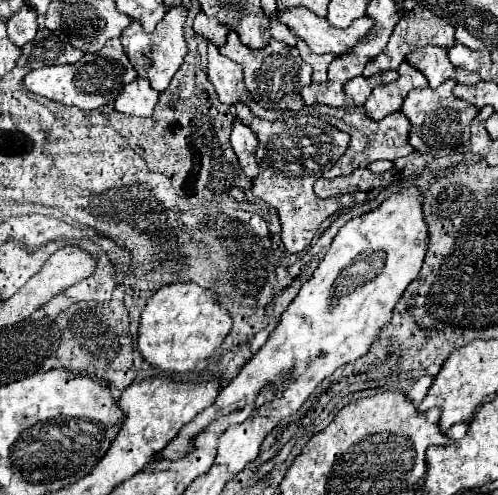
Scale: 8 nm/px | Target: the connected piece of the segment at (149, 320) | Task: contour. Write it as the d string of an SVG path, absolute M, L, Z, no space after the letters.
M173 283L165 285L165 289L159 289L145 305L139 321L139 353L147 363L161 371L169 373L189 373L197 369L197 363L207 361L215 355L215 351L221 347L225 337L231 331L231 317L225 307L219 305L215 299L215 293L209 289L203 289L195 283Z

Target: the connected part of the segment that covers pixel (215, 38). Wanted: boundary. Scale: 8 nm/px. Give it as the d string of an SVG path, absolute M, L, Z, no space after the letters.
M203 11L195 17L193 29L195 29L195 33L199 33L199 35L203 35L207 41L211 41L215 47L225 45L225 35L227 35L227 29L225 29L223 25L219 25L215 19L207 17Z

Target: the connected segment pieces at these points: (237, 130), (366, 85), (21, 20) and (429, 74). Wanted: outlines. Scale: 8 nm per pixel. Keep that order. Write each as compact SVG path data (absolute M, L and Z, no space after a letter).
M239 119L233 123L231 131L231 147L241 163L241 169L249 179L257 177L257 163L255 163L255 149L257 149L257 137L253 131L247 129Z
M373 75L373 77L369 77L369 79L365 79L365 77L355 77L353 81L345 83L345 93L347 93L349 97L353 97L353 101L355 101L357 107L363 107L365 101L367 101L367 97L371 95L371 91L373 91L377 85L383 85L385 81L387 81L385 75Z
M23 5L17 13L13 13L13 17L7 21L7 33L9 39L17 45L23 47L27 41L31 41L37 33L37 13L29 7Z
M441 47L417 49L417 51L409 53L405 61L413 69L421 71L427 77L429 87L433 87L433 89L437 89L447 79L455 79L457 83L463 83L463 85L473 85L473 83L481 81L481 77L477 77L477 73L453 69L453 65L449 65L449 59L447 59L447 49L441 49Z

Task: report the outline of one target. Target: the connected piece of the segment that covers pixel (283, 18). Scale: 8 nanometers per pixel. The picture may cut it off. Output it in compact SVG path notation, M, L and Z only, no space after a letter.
M297 7L289 11L279 9L277 17L291 31L295 31L295 35L303 39L313 53L319 53L319 55L351 53L357 47L357 41L367 37L375 25L371 17L361 17L353 21L349 29L333 29L325 19L317 17L305 7Z

